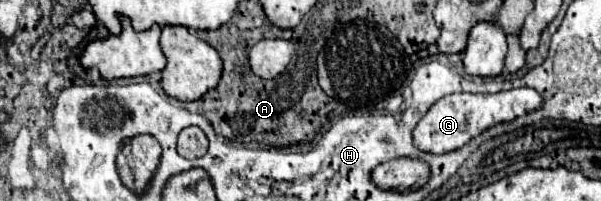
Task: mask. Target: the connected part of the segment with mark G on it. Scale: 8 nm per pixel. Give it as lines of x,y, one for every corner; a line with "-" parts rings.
515,88
497,94
447,94
437,100
429,112
417,122
413,128
413,144
415,148
431,154
445,154
465,146
473,136
481,134
485,128
495,126
499,122
509,122
525,112
533,112
541,108
543,98
533,88

